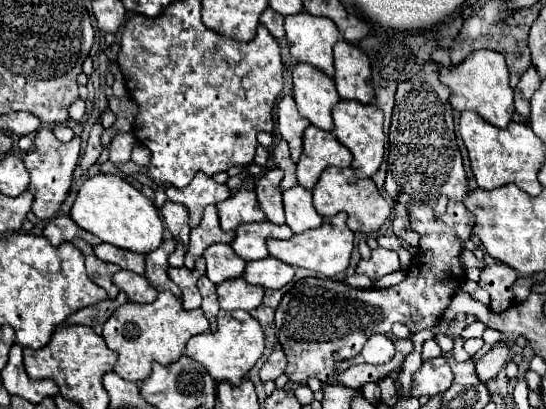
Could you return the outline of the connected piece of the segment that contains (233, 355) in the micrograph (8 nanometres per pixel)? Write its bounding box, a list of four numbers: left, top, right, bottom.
[187,310,265,386]

